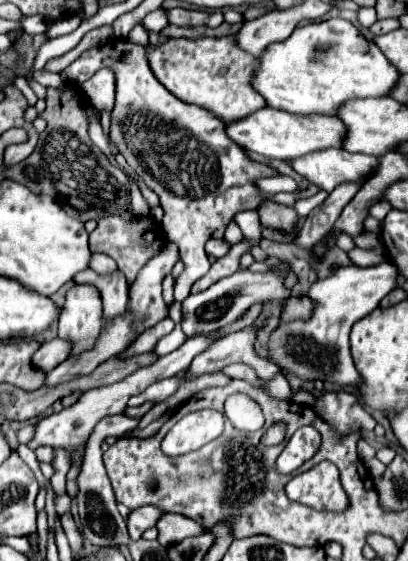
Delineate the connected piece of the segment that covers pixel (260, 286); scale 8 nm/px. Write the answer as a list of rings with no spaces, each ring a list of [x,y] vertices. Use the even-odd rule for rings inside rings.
[[[238,270],[236,274],[218,280],[208,290],[200,294],[190,294],[182,304],[182,330],[186,336],[194,336],[198,332],[216,332],[218,322],[234,322],[254,304],[266,304],[272,300],[286,300],[290,296],[284,286],[286,272],[250,272]]]

